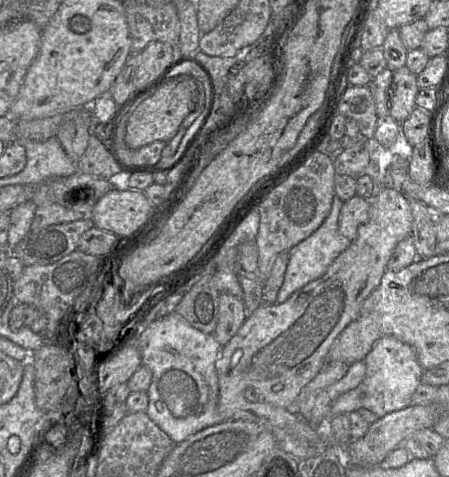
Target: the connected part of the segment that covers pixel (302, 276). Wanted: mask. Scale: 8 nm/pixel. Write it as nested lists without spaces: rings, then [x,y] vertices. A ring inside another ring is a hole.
[[[334,195],[331,210],[321,226],[289,250],[289,262],[275,304],[285,302],[294,292],[324,275],[332,262],[350,246],[352,241],[339,231],[338,221],[343,203],[337,195]]]

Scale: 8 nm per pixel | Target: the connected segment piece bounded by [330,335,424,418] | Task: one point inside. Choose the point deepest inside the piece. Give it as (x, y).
(393, 373)

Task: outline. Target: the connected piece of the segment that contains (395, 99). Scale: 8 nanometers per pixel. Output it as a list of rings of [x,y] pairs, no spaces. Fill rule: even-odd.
[[[406,65],[393,71],[390,88],[390,115],[402,124],[417,107],[416,96],[420,88],[417,85],[417,75]]]

